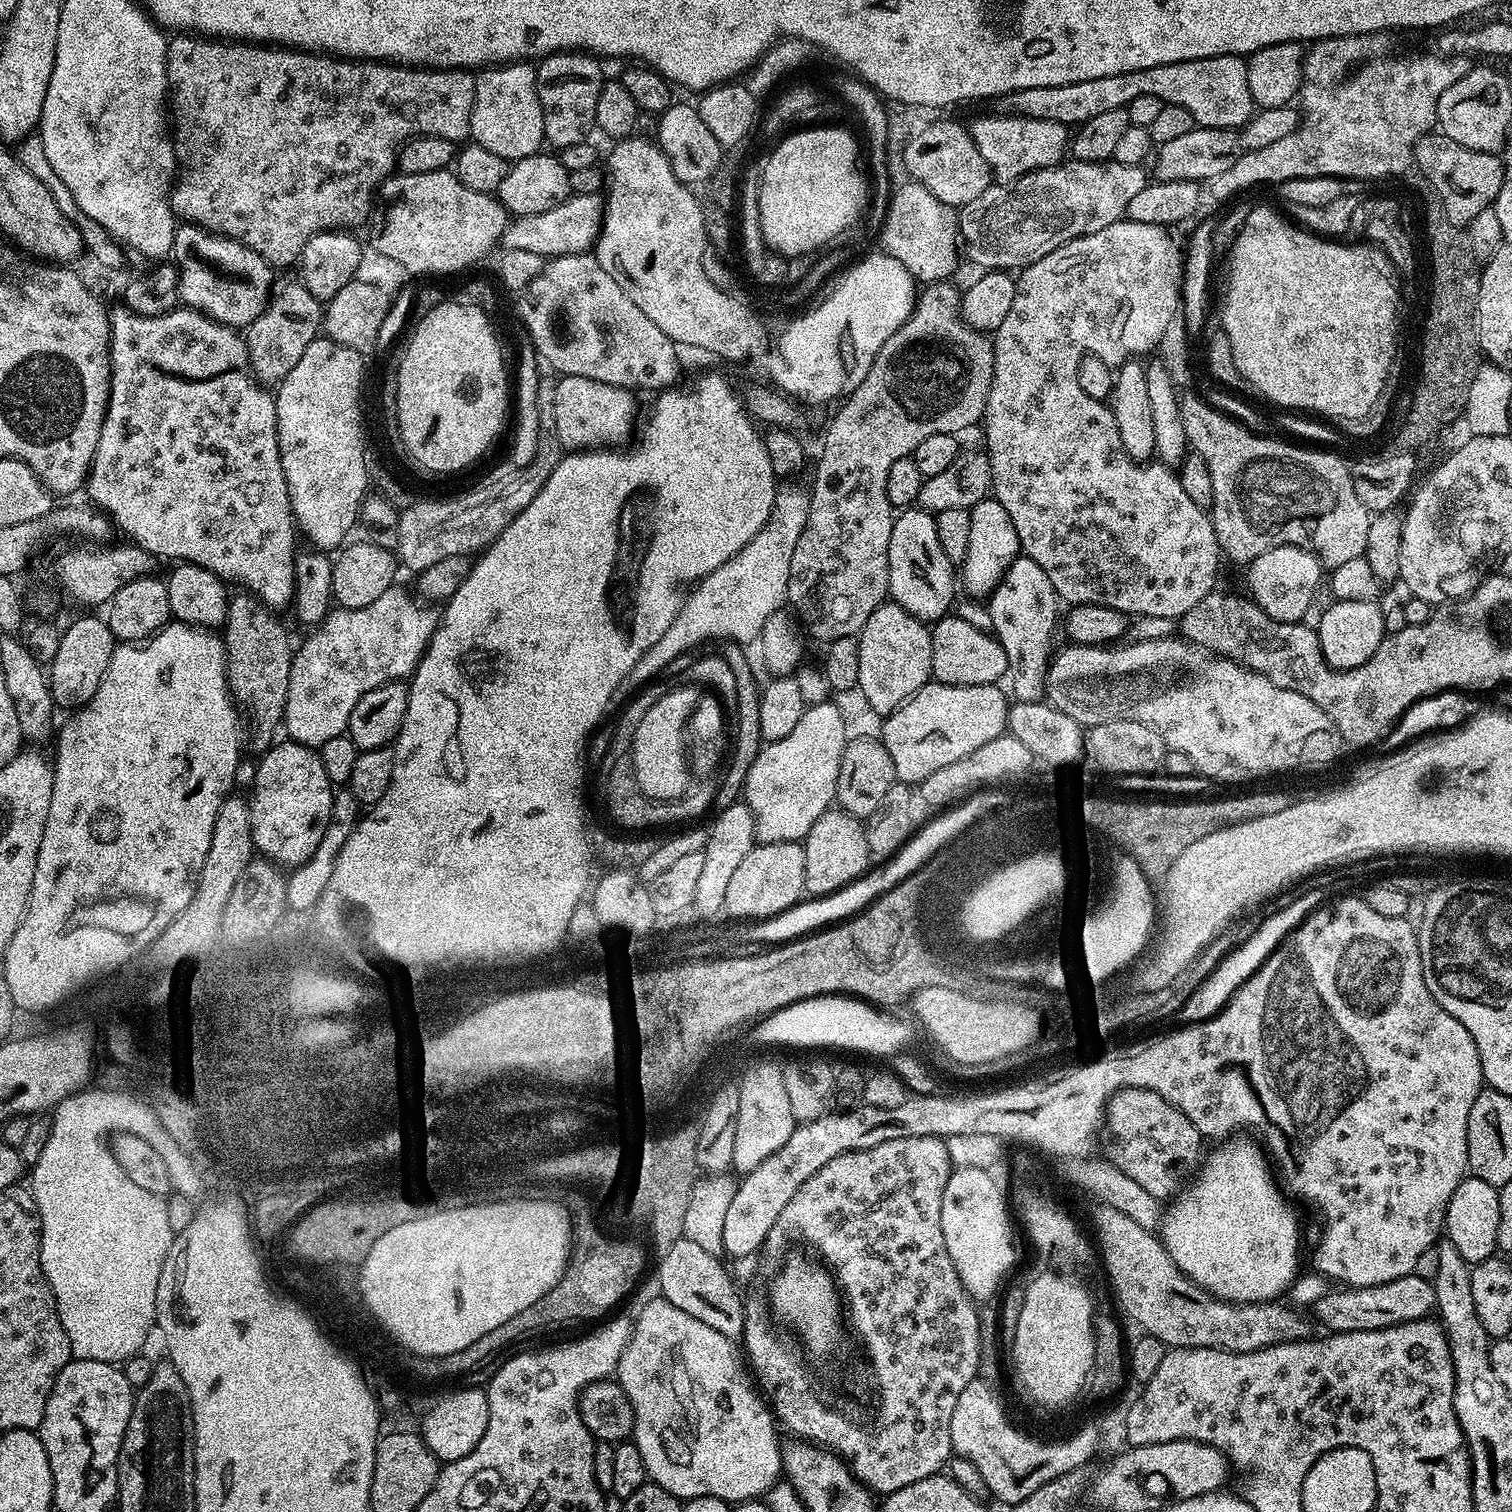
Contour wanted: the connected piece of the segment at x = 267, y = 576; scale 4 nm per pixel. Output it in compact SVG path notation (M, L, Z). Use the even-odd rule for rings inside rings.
M123 306L114 307L108 314L108 365L110 366L110 386L108 405L98 434L98 444L94 450L92 464L86 477L86 492L93 505L108 517L117 533L125 536L125 541L148 551L153 558L165 556L171 562L197 564L210 570L221 580L240 584L243 591L254 594L273 610L288 608L296 593L294 573L294 550L298 529L292 518L292 507L286 486L286 474L282 470L282 458L276 433L276 401L267 387L261 386L252 374L248 364L245 337L235 328L220 324L201 312L187 306L177 306L161 316L140 316Z

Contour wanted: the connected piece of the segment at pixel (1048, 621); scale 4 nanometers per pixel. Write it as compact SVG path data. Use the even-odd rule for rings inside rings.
M1023 554L1010 562L999 584L987 597L986 607L993 619L991 631L1002 650L1006 650L1007 679L1012 680L1011 695L1016 695L1017 701L1040 700L1044 696L1044 675L1053 651L1052 631L1058 628L1056 604L1058 597L1050 578L1046 578L1038 562Z

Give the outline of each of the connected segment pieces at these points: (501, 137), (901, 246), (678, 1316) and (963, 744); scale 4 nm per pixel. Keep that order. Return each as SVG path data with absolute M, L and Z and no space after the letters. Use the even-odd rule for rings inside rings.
M513 62L489 66L476 76L474 110L470 114L471 139L490 154L515 162L535 156L545 143L542 106L536 93L536 70L531 63Z
M907 182L895 189L892 198L888 202L888 213L884 223L878 229L880 235L879 247L885 256L898 258L906 272L912 275L912 279L921 285L938 284L952 278L956 272L956 263L962 260L962 252L958 247L960 244L960 222L957 209L951 208L946 202L934 198L926 186L915 182Z
M663 1298L655 1299L650 1301L637 1316L634 1316L632 1337L628 1340L626 1350L622 1352L620 1365L616 1367L615 1371L622 1390L630 1398L630 1404L634 1406L634 1426L632 1427L631 1439L638 1446L638 1454L642 1454L642 1462L648 1471L648 1480L662 1486L667 1492L678 1497L681 1502L703 1496L729 1502L763 1497L778 1483L782 1476L784 1467L782 1439L780 1440L779 1434L776 1433L777 1421L774 1419L765 1397L758 1391L757 1385L746 1367L746 1360L741 1349L730 1338L726 1338L726 1334L718 1334L718 1330L713 1330L711 1326L706 1326L706 1322L686 1314L686 1310L678 1310L678 1306L674 1306Z
M929 682L921 686L901 708L896 708L894 711L887 713L883 717L884 725L881 726L880 732L878 731L878 739L884 743L886 750L890 753L890 762L894 762L897 781L902 784L919 786L930 774L934 774L934 770L942 770L942 766L950 766L950 762L958 762L962 758L966 758L966 754L974 754L974 750L978 750L978 746L986 746L986 742L992 742L994 738L1005 735L1008 727L1010 700L1006 692L1006 697L1004 697L1002 689L1003 687L994 684L983 684L982 686L950 686L949 684Z

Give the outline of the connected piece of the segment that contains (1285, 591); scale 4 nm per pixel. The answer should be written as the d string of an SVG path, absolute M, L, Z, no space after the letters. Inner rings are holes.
M1278 546L1258 554L1248 565L1248 588L1251 599L1270 618L1287 624L1301 623L1306 606L1318 595L1322 565L1319 556L1309 548Z

